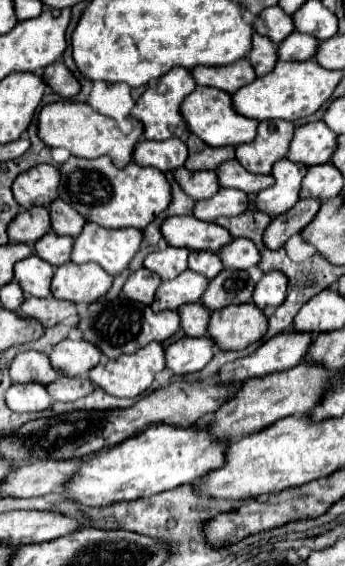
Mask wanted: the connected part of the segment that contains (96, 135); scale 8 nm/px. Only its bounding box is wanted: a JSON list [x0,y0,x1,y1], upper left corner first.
[38,101,144,167]

